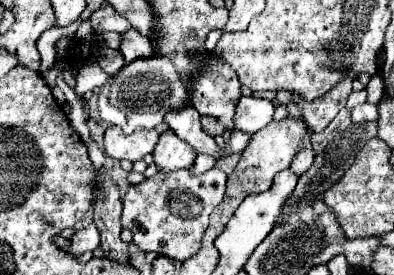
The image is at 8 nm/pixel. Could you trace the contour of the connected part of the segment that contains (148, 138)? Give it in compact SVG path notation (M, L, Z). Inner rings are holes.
M166 123L158 125L156 129L138 129L132 135L124 135L120 127L108 127L104 135L104 153L118 161L140 161L144 155L154 151L160 135L166 131L170 131Z

